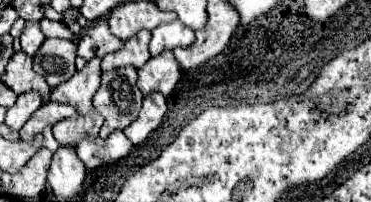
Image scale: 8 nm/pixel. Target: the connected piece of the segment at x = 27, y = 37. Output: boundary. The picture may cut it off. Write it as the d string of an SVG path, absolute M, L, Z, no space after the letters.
M28 21L26 27L24 27L24 33L22 33L22 37L20 37L20 41L22 41L22 51L24 51L26 55L34 57L34 53L36 53L38 47L44 43L44 39L46 39L46 37L42 35L38 23Z

